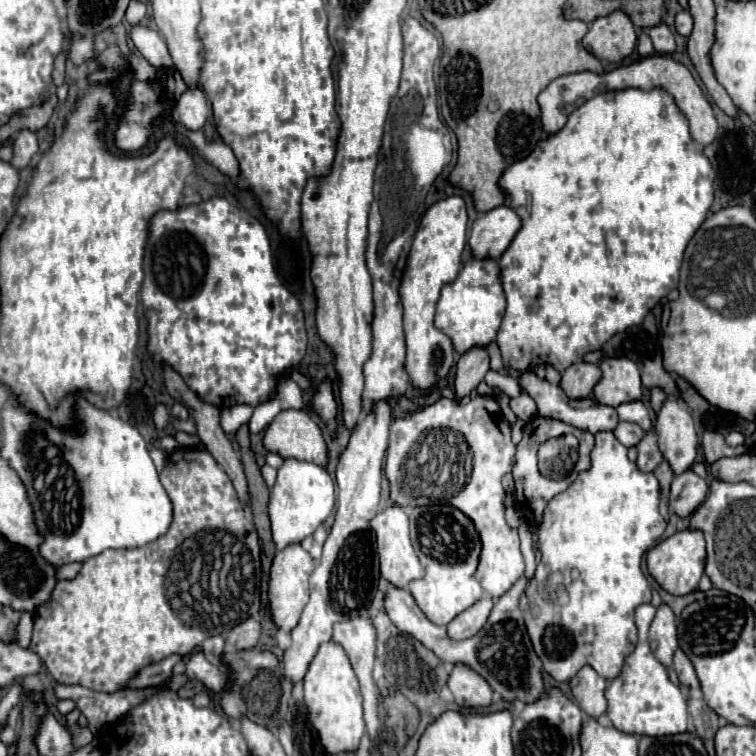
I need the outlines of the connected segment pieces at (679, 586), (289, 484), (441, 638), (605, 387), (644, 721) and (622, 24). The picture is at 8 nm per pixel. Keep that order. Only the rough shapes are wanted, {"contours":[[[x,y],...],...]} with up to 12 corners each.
{"contours":[[[700,530],[656,544],[648,572],[670,594],[698,588],[706,566]],[[286,458],[270,492],[276,550],[332,514],[326,468]],[[390,584],[384,606],[400,632],[442,662],[468,664],[506,700],[542,696],[542,662],[518,600],[498,598],[484,628],[452,640]],[[628,358],[600,362],[600,404],[642,398],[640,372]],[[636,608],[638,644],[606,688],[628,734],[686,730],[688,704],[648,646],[656,608]],[[624,12],[598,18],[584,48],[600,60],[622,62],[636,48]]]}

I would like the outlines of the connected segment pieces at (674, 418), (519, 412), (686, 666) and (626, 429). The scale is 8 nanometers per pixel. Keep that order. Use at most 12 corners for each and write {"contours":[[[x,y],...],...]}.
{"contours":[[[666,398],[654,430],[674,474],[696,458],[698,436],[686,406]],[[528,394],[512,398],[510,408],[524,422],[536,416]],[[680,648],[674,652],[674,670],[682,684],[700,686],[696,670]],[[618,422],[614,436],[636,446],[644,430],[634,422]]]}

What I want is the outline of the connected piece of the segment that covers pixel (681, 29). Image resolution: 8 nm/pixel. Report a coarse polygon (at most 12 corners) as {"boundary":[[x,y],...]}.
{"boundary":[[688,10],[678,12],[676,30],[688,36],[694,26]]}

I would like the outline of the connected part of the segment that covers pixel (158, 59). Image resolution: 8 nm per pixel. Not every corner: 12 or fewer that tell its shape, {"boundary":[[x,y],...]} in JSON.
{"boundary":[[134,26],[130,38],[156,68],[170,70],[172,58],[164,38]]}

